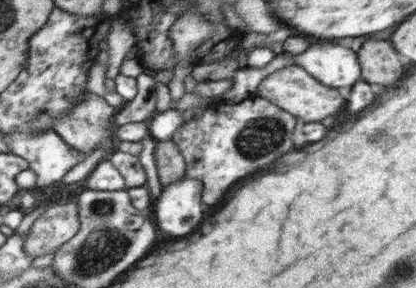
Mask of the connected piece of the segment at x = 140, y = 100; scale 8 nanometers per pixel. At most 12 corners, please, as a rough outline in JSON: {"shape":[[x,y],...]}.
{"shape":[[153,77],[135,79],[138,93],[119,108],[115,126],[145,122],[157,113]]}

